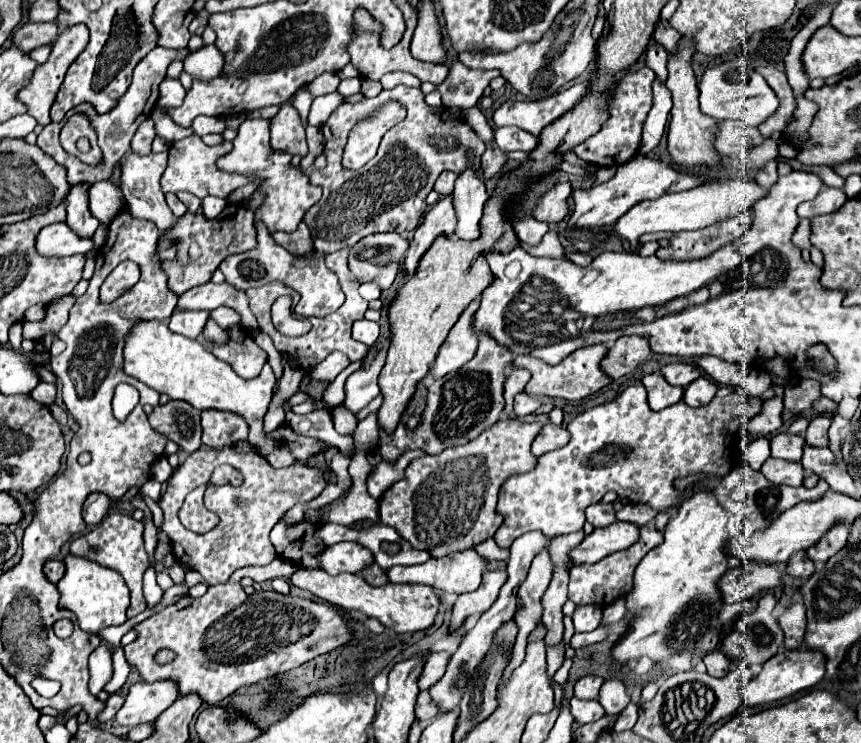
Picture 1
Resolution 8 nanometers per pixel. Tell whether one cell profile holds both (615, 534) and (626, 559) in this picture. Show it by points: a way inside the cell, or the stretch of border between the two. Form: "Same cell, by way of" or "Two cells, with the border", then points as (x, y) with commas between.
Two cells, with the border (571, 566), (584, 563), (594, 564), (613, 552), (630, 548), (637, 542), (640, 536), (640, 527)

